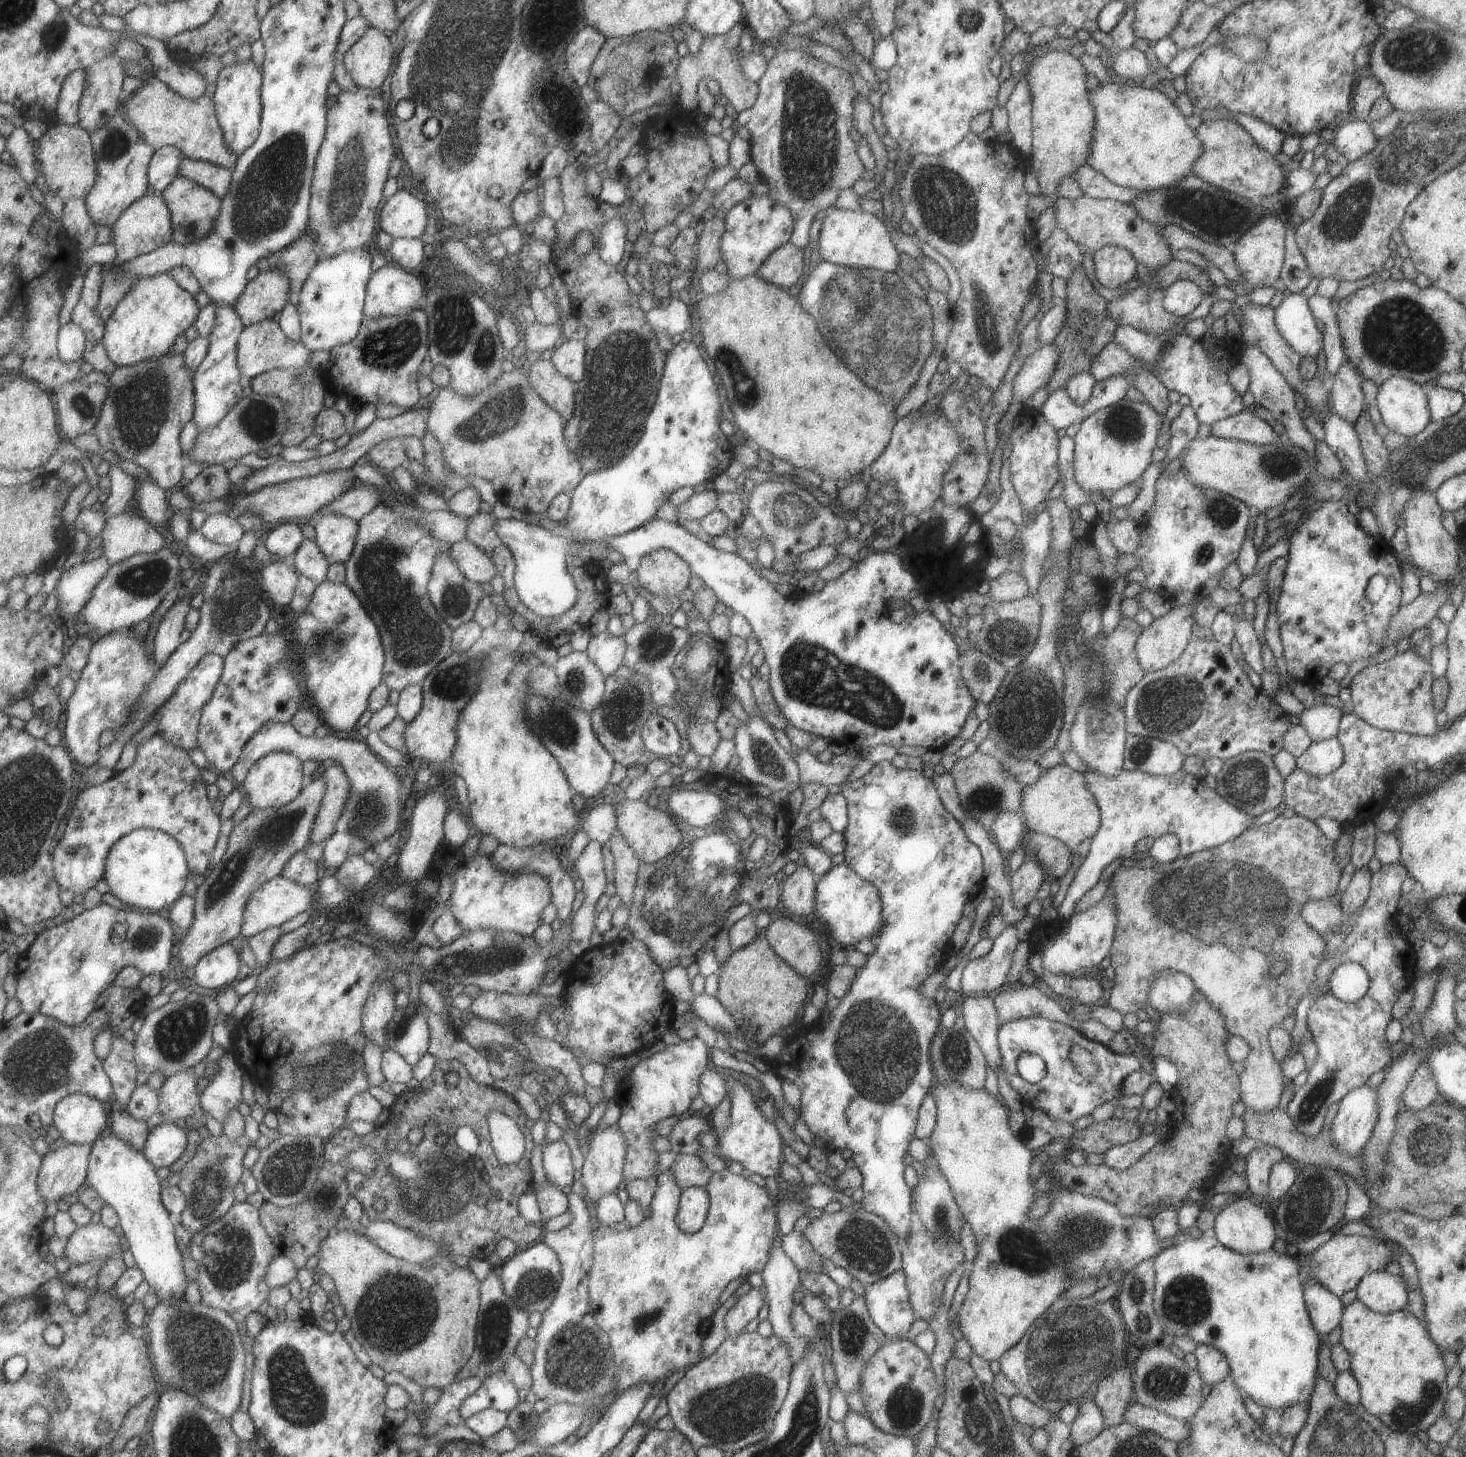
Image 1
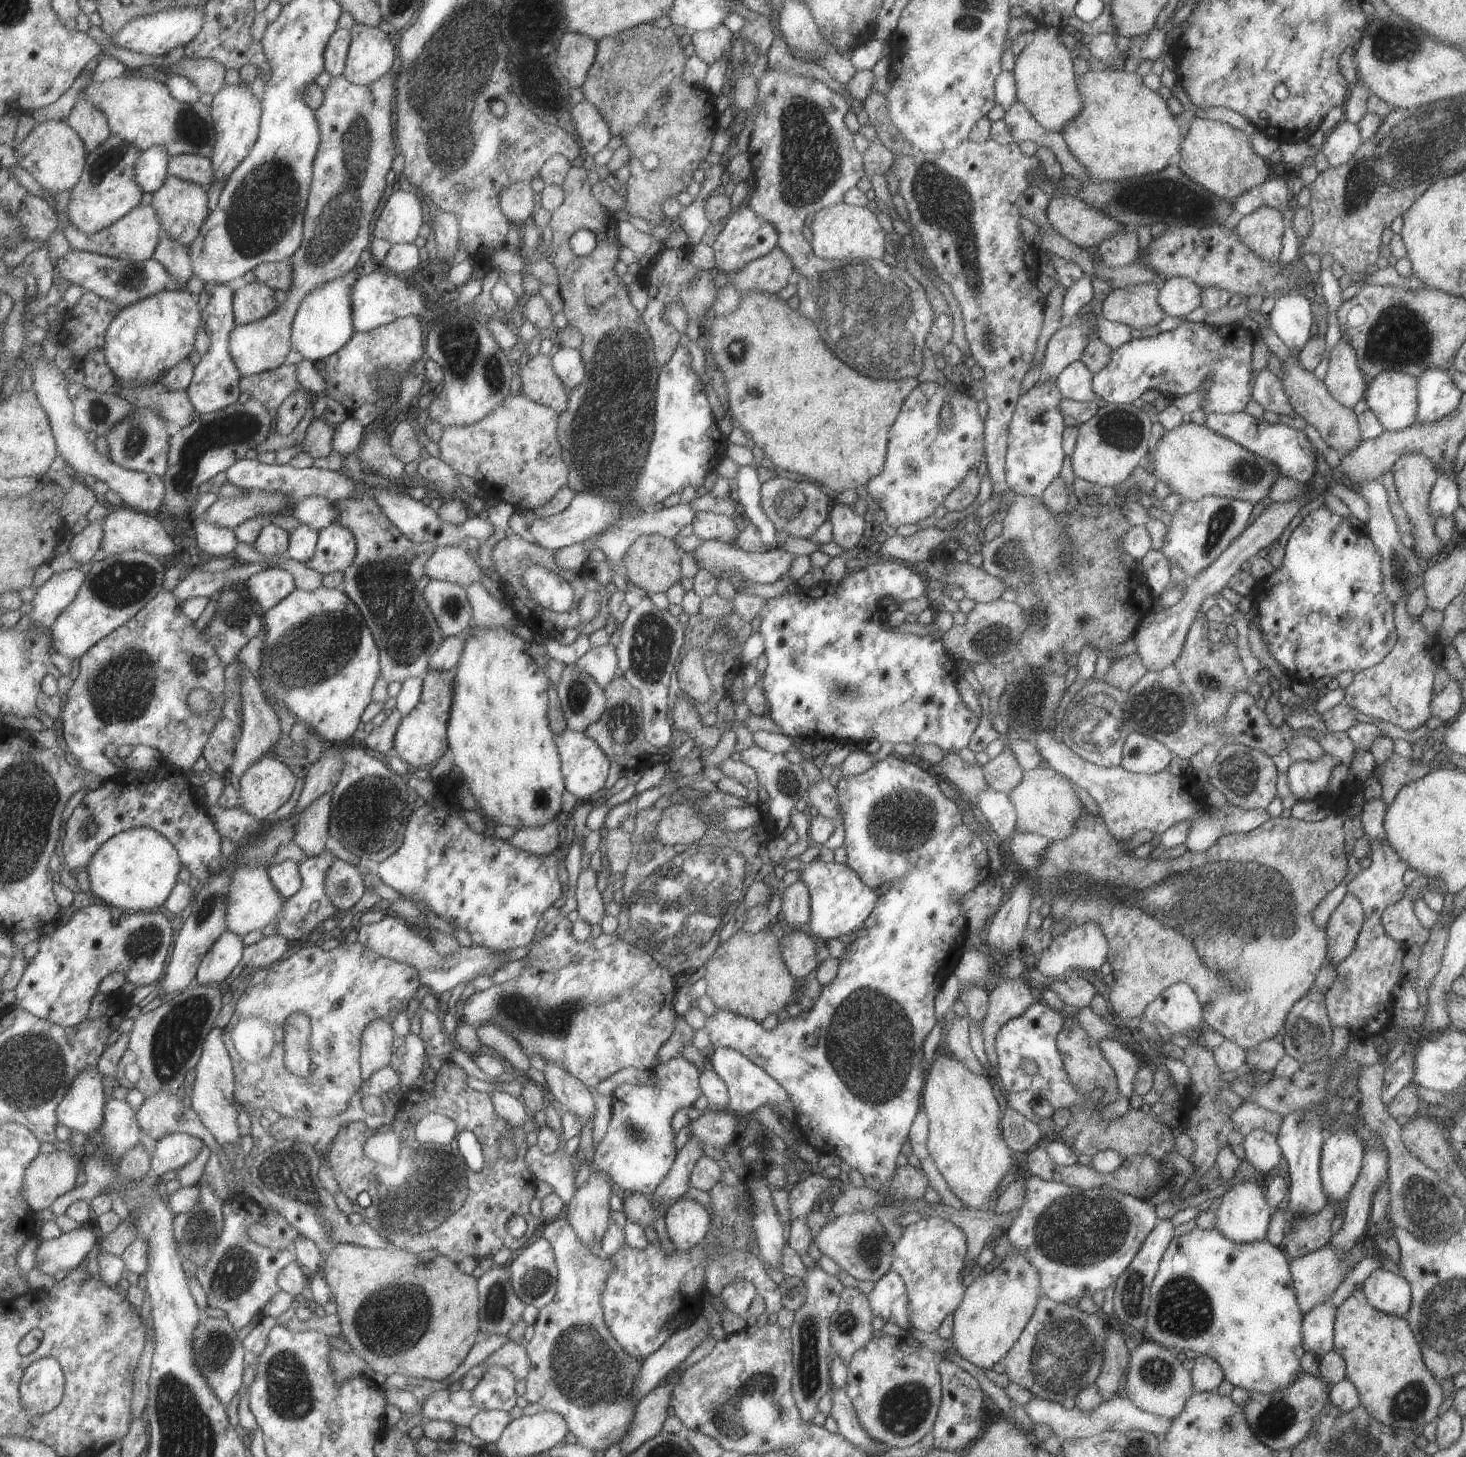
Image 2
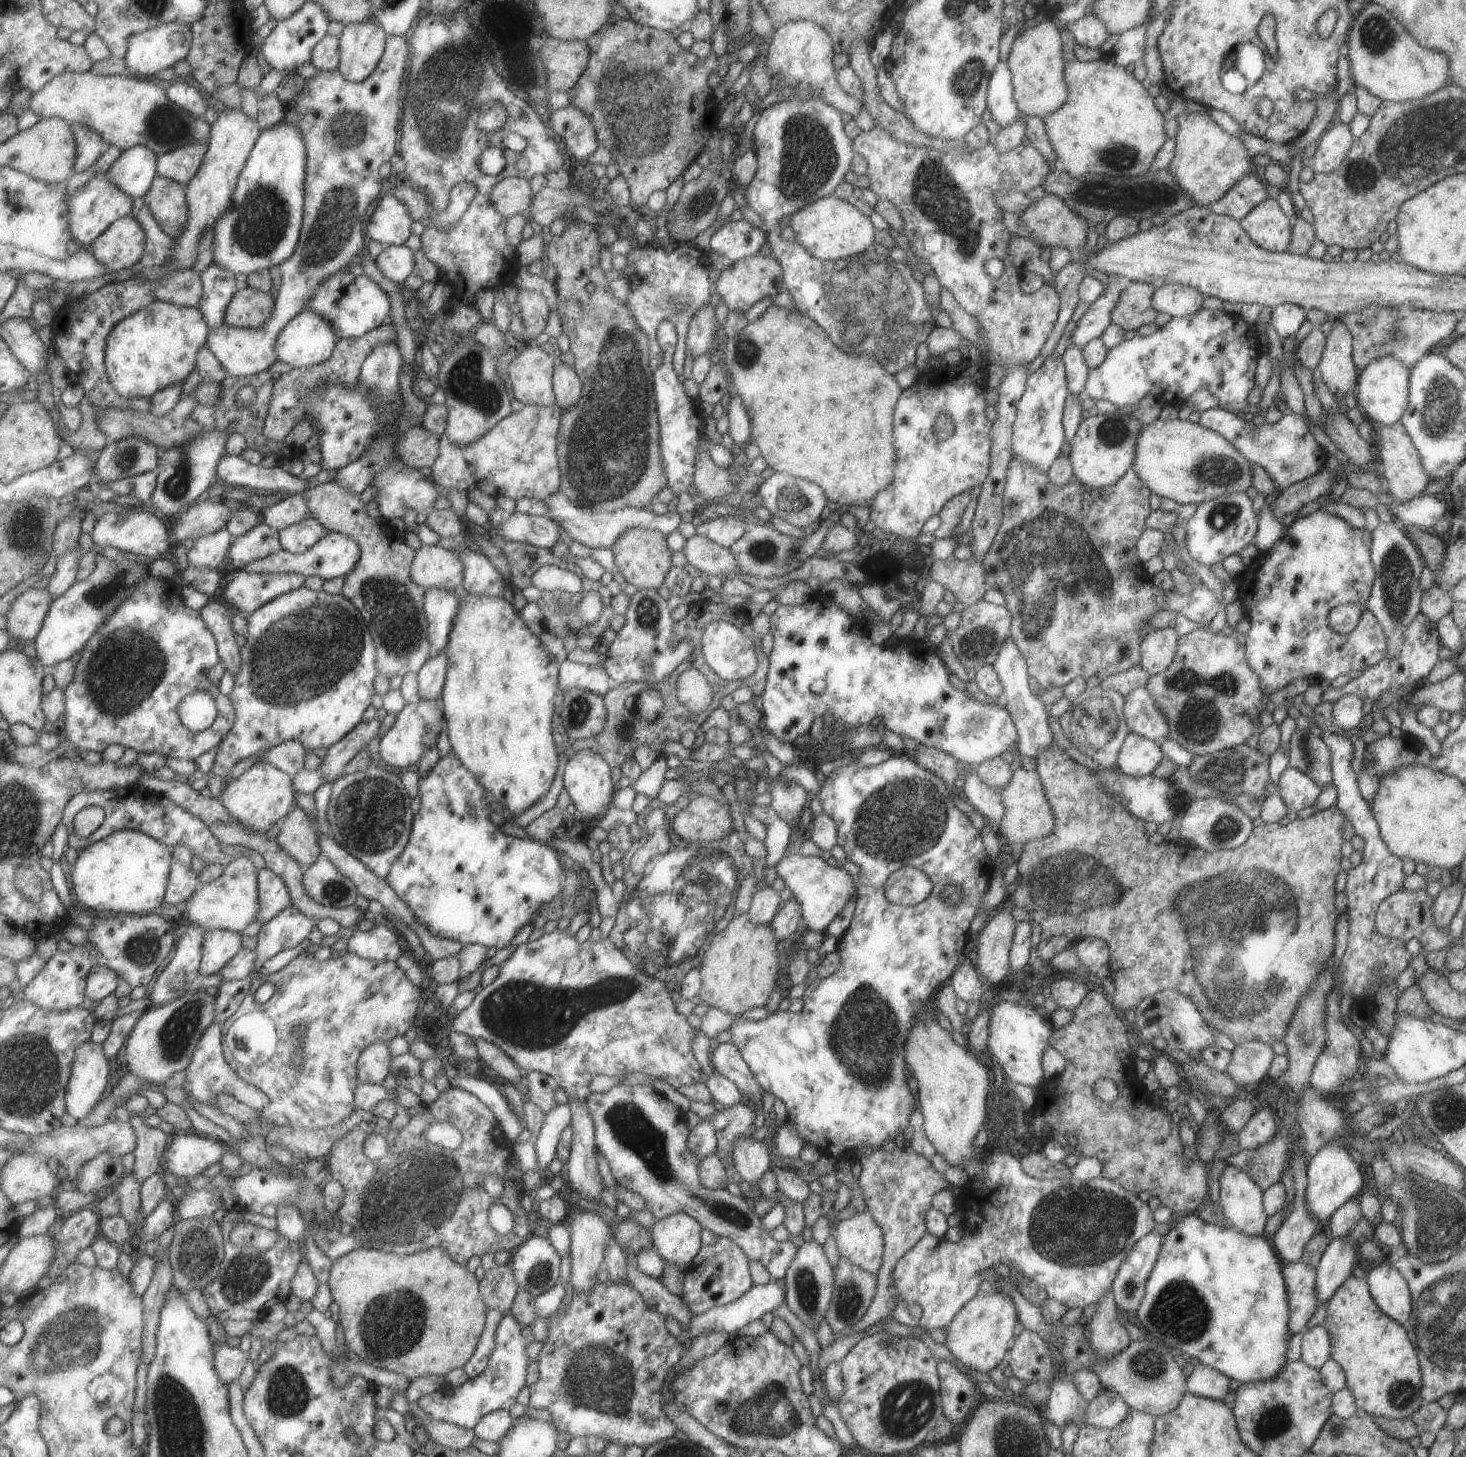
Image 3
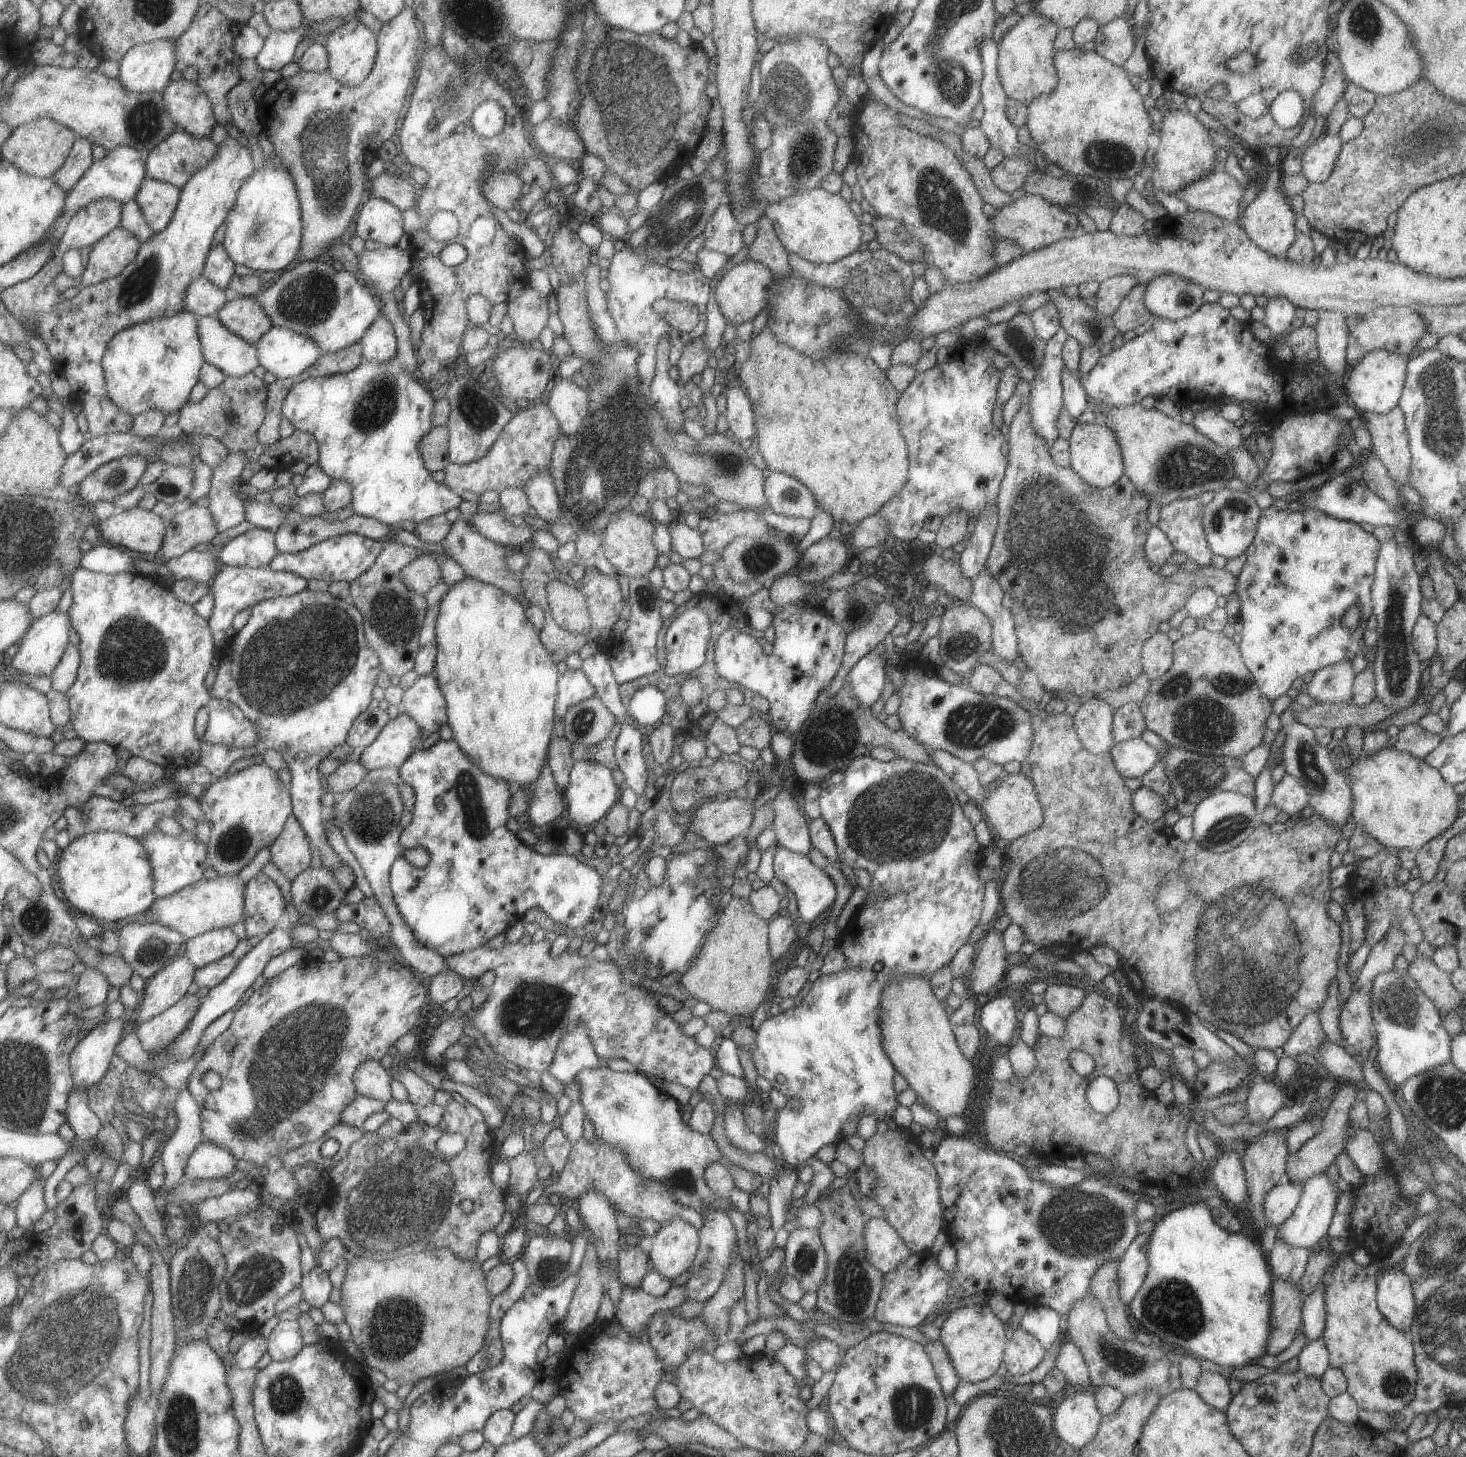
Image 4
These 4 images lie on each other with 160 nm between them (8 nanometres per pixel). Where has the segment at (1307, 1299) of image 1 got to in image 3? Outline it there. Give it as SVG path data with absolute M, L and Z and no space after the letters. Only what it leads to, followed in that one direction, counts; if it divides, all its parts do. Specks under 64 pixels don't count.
M1320 1324L1301 1334L1301 1358L1309 1368L1319 1369L1330 1360L1331 1348L1326 1326Z

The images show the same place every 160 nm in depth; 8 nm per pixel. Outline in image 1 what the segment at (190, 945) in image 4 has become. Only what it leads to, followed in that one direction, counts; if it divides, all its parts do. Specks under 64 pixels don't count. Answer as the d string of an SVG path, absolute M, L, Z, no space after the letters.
M226 943L207 954L195 966L194 979L204 989L219 990L237 980L242 963L240 950Z

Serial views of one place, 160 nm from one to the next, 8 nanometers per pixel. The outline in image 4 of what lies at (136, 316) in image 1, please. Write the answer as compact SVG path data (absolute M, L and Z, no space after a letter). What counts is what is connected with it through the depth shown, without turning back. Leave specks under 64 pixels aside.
M183 310L172 316L163 316L163 318L135 324L115 334L115 337L111 338L109 349L106 350L104 368L109 395L117 406L130 411L135 417L151 408L161 408L166 416L178 414L181 408L191 401L189 397L191 390L197 386L197 382L201 381L201 370L205 362L197 314Z

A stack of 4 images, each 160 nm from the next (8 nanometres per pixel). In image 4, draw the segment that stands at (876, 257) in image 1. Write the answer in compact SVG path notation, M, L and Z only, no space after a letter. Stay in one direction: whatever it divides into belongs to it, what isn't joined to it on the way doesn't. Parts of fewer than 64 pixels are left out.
M811 188L803 194L791 194L775 204L763 207L775 236L788 254L797 254L813 264L830 264L857 251L861 242L861 222L839 194L829 194L823 188Z

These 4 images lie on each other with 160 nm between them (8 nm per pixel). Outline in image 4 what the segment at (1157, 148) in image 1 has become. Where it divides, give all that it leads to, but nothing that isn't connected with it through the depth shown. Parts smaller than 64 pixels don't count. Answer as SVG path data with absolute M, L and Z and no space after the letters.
M1079 47L1059 50L1053 54L1053 67L1057 72L1057 86L1051 94L1032 98L1027 106L1024 128L1029 133L1044 158L1052 162L1067 175L1089 176L1093 179L1130 179L1141 173L1147 136L1153 126L1143 104L1143 98L1131 82L1131 75L1122 67L1115 66L1099 56L1093 49L1081 52Z

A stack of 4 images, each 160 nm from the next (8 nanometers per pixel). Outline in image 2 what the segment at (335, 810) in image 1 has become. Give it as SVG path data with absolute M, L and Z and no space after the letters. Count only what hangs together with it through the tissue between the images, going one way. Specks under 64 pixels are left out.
M328 793L303 810L297 828L295 844L307 856L322 856L327 851L327 839L331 832L331 814L333 812L333 793Z

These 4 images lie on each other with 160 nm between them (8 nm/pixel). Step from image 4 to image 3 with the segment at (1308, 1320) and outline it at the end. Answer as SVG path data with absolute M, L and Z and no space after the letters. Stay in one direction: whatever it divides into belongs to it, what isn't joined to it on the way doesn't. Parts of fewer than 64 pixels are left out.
M1366 1220L1355 1222L1353 1228L1345 1236L1329 1241L1319 1262L1315 1276L1315 1298L1317 1307L1331 1299L1335 1290L1351 1276L1351 1272L1359 1261L1358 1247L1367 1237L1373 1237L1375 1229Z

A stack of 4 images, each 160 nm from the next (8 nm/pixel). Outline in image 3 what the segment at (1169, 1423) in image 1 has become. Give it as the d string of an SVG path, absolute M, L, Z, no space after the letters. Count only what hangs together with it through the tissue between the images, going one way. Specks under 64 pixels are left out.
M1104 1389L1085 1408L1083 1424L1095 1428L1111 1430L1122 1424L1130 1409L1114 1391Z

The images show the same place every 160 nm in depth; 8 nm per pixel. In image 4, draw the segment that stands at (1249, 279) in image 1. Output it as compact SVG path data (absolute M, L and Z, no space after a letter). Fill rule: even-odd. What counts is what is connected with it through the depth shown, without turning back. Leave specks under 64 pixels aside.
M1271 164L1274 169L1271 169L1269 176L1264 178L1259 192L1255 196L1253 202L1249 202L1245 210L1237 219L1237 223L1243 228L1243 232L1251 242L1255 242L1258 248L1263 252L1271 254L1273 257L1286 255L1289 246L1294 242L1296 229L1294 222L1296 216L1292 211L1289 198L1287 198L1280 187L1281 172L1280 164ZM1278 167L1278 168L1277 168Z

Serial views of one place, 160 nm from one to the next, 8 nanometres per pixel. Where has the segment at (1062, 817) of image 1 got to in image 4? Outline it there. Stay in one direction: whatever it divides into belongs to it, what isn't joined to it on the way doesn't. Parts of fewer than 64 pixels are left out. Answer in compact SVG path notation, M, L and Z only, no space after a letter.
M1021 773L1003 774L999 784L993 790L986 791L987 798L979 810L986 825L991 825L994 837L1013 842L1029 832L1033 832L1043 824L1042 807L1034 790L1032 780Z

